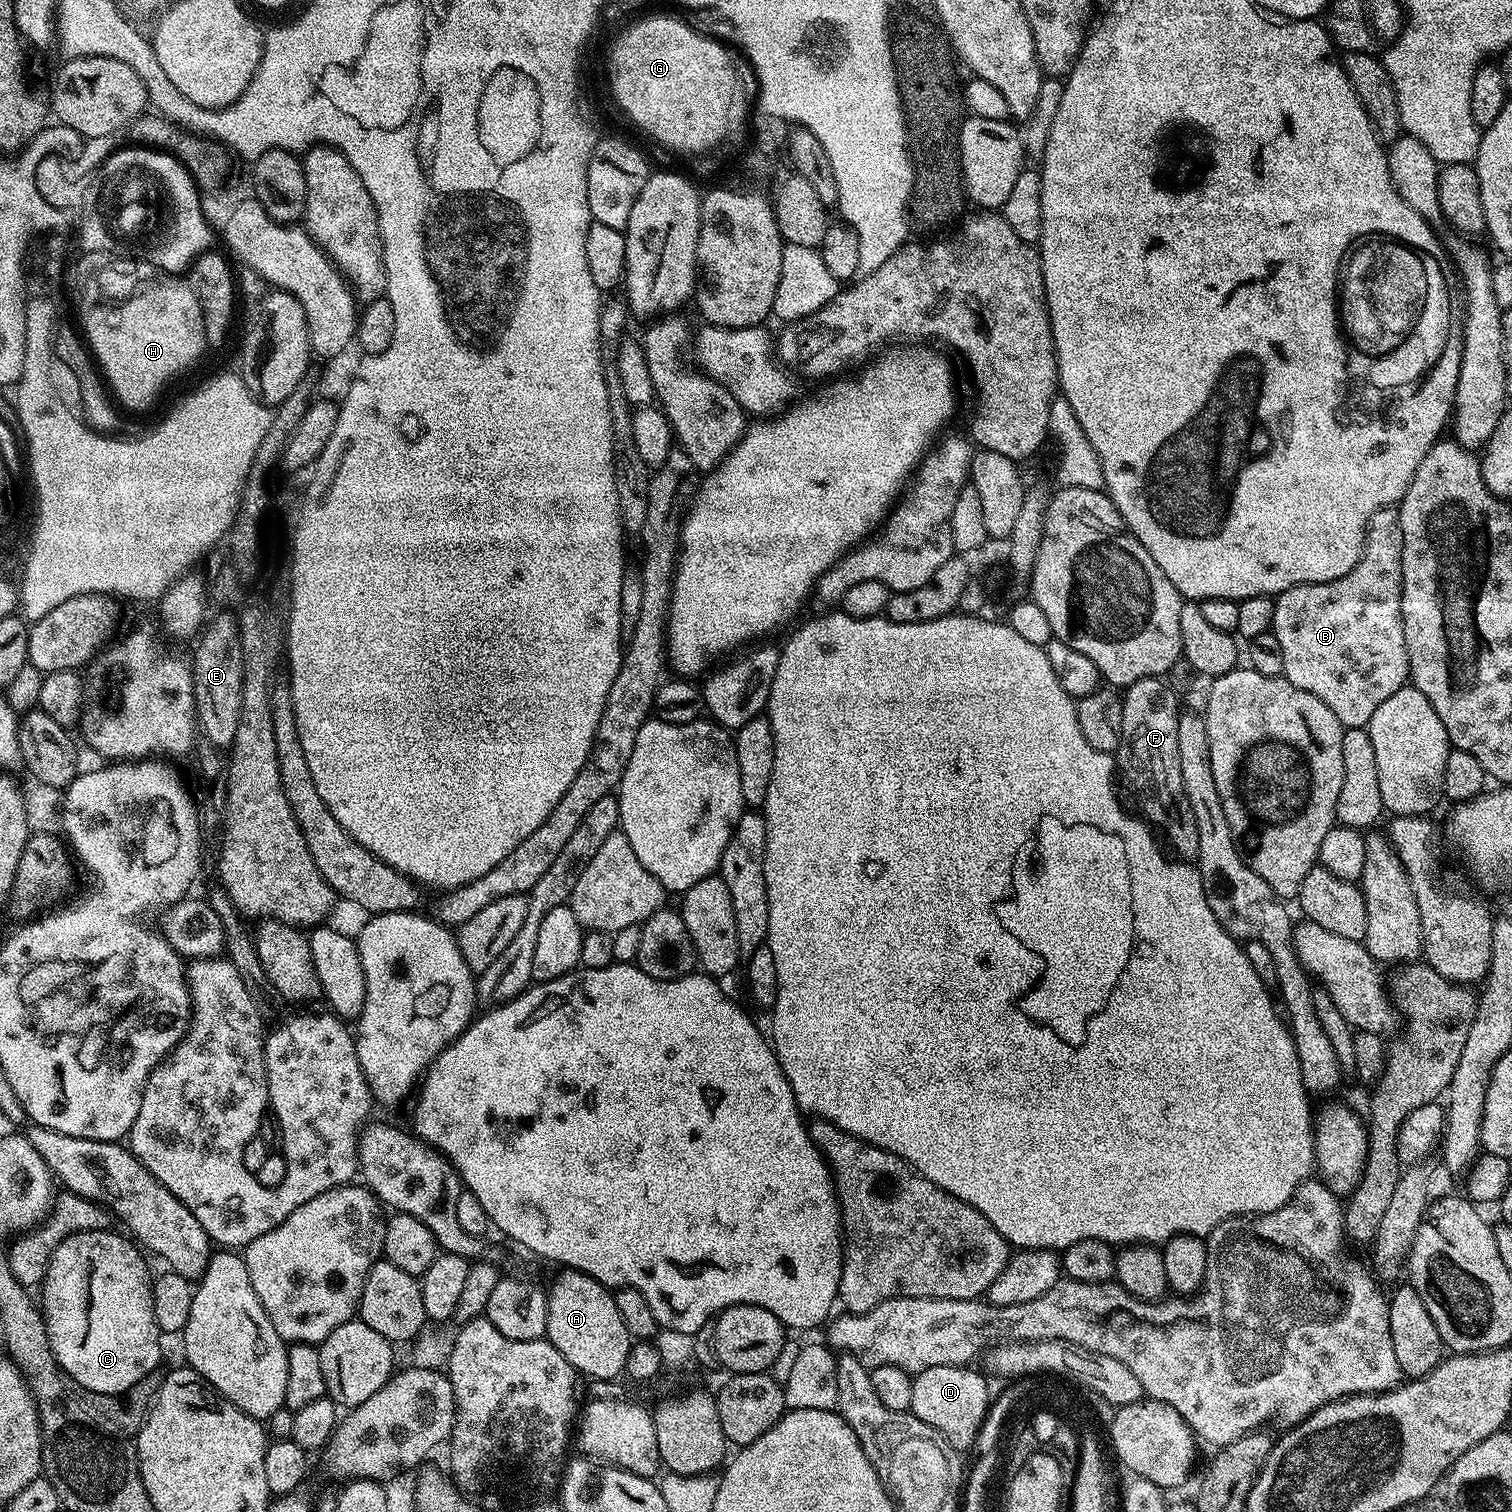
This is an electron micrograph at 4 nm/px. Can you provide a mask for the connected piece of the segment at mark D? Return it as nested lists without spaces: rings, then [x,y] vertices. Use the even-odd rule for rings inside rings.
[[[930,1366],[930,1370],[915,1373],[912,1378],[914,1398],[910,1411],[922,1422],[934,1426],[961,1454],[973,1447],[990,1405],[987,1382],[972,1370],[968,1366]]]

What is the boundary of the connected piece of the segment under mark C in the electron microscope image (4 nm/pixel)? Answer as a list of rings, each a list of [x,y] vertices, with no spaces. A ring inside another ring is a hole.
[[[116,1230],[75,1232],[73,1236],[66,1238],[56,1247],[42,1281],[42,1289],[44,1288],[44,1304],[42,1300],[44,1325],[48,1331],[54,1358],[60,1363],[60,1371],[64,1373],[65,1377],[78,1382],[86,1390],[114,1396],[128,1394],[142,1378],[146,1378],[147,1375],[155,1373],[160,1368],[158,1366],[160,1364],[160,1339],[162,1339],[162,1333],[154,1316],[154,1298],[152,1297],[154,1285],[152,1285],[152,1272],[148,1269],[147,1262],[144,1261],[143,1254],[145,1255],[145,1253],[127,1235],[124,1236],[119,1236]]]

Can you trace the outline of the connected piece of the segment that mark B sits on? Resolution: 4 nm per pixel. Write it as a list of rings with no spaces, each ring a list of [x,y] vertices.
[[[1395,507],[1379,508],[1370,514],[1368,527],[1364,530],[1364,549],[1360,555],[1359,562],[1346,574],[1337,580],[1331,580],[1325,584],[1299,584],[1290,590],[1281,592],[1275,597],[1276,609],[1274,610],[1274,622],[1272,632],[1282,645],[1282,666],[1284,667],[1284,679],[1290,681],[1298,690],[1306,690],[1306,694],[1314,694],[1330,710],[1334,710],[1334,718],[1345,728],[1367,728],[1370,718],[1374,718],[1374,710],[1394,694],[1394,690],[1405,687],[1409,683],[1408,655],[1406,654],[1406,634],[1402,626],[1402,526],[1400,525],[1400,513]]]

